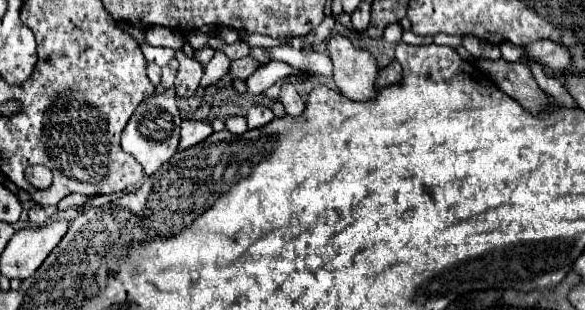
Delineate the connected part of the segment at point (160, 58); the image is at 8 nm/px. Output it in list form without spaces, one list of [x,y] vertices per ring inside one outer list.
[[[141,44],[141,50],[143,50],[143,54],[145,54],[145,58],[147,58],[147,62],[155,62],[155,64],[159,64],[159,66],[165,66],[171,58],[173,58],[173,50],[169,50],[169,48],[153,48],[153,46],[149,46],[149,44]]]

